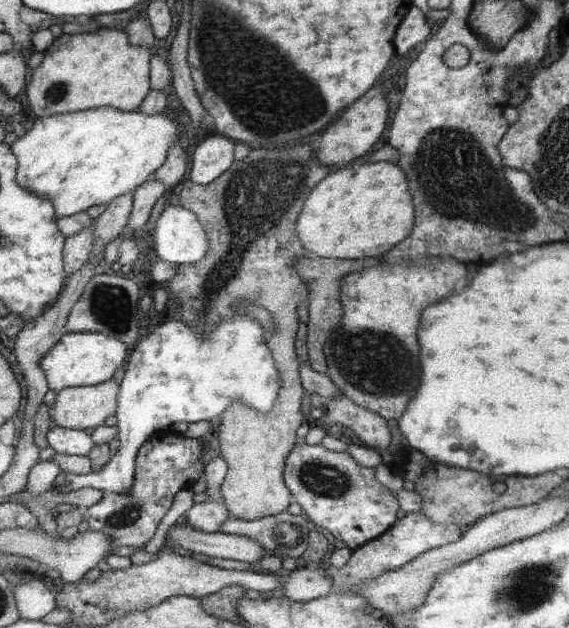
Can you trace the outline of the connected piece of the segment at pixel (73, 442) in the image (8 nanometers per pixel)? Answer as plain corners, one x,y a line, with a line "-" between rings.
56,427
47,433
47,442
56,453
88,456
94,447
92,438
84,431

